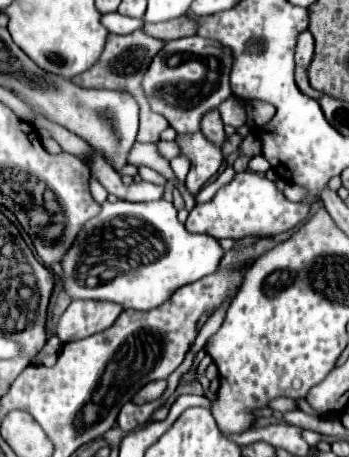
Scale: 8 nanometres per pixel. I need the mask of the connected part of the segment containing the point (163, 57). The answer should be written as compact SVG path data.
M190 36L166 42L164 50L152 60L150 72L144 76L144 90L150 98L150 108L160 112L178 134L200 132L204 114L216 110L224 100L232 96L230 70L232 52L216 40Z

